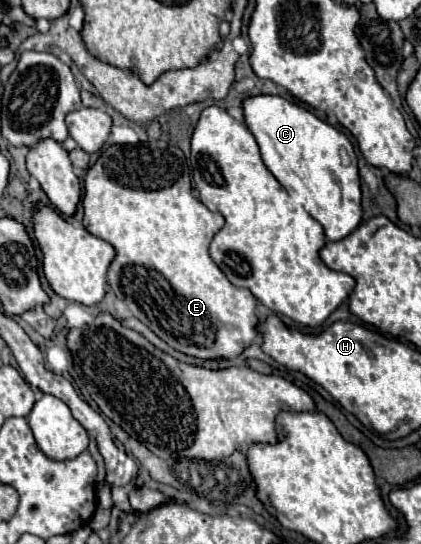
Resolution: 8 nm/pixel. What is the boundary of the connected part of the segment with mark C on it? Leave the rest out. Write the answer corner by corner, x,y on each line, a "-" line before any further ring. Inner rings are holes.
278,95
246,97
242,101
242,109
246,127
260,147
264,165
288,195
324,227
328,241
340,241
350,235
362,219
358,163
350,139
332,125
320,121
308,109
-
342,149
346,149
350,157
348,165
342,165

